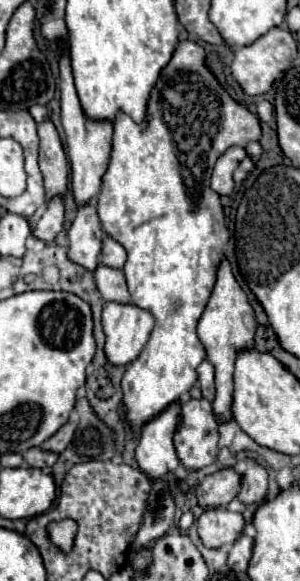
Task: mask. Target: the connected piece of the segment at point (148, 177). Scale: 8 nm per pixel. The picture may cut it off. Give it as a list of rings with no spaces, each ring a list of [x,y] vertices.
[[[192,40],[178,42],[170,62],[162,68],[160,78],[150,92],[144,120],[138,124],[124,112],[118,112],[114,118],[112,152],[102,176],[96,208],[104,232],[120,242],[128,254],[124,274],[132,304],[148,308],[156,320],[150,340],[140,356],[126,366],[122,378],[128,420],[136,432],[140,432],[142,424],[160,414],[168,404],[186,396],[196,382],[196,368],[206,358],[204,346],[196,336],[196,326],[214,288],[216,268],[224,244],[228,242],[224,210],[220,196],[210,188],[210,174],[214,162],[226,148],[246,146],[252,140],[260,140],[260,136],[262,128],[258,116],[244,104],[238,104],[220,86],[218,78],[206,66],[206,50]]]

